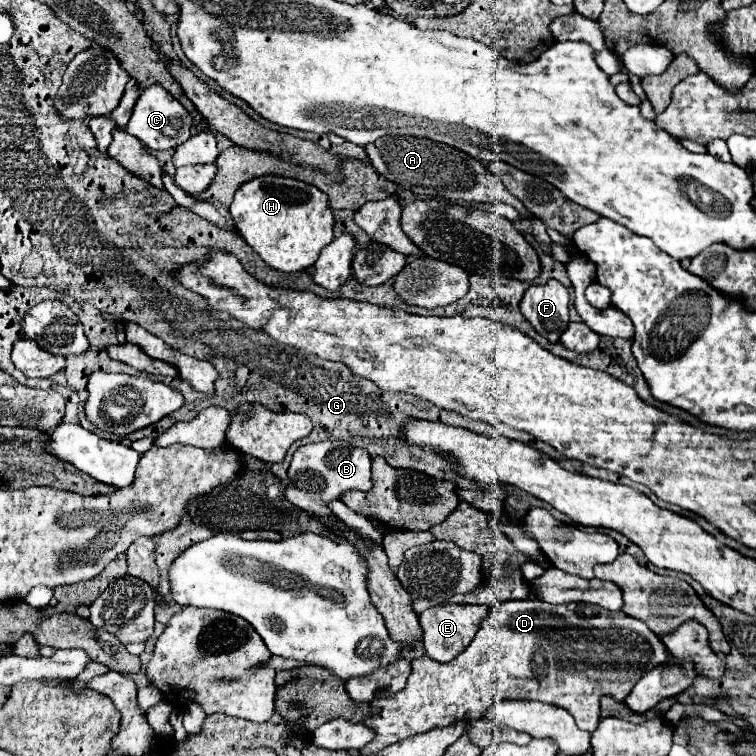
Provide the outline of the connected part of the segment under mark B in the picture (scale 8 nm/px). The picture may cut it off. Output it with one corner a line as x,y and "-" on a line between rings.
326,440
326,442
300,446
294,452
294,458
288,468
286,498
300,510
306,510
308,514
314,514
318,518
334,518
332,510
328,508
330,500
338,498
346,490
370,490
372,488
370,466
372,466
370,454
364,452
364,448
350,446
348,442

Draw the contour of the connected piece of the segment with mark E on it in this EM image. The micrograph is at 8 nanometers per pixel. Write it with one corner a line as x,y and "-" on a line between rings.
442,604
432,610
422,612
422,628
424,628
423,644
426,654
436,662
452,662
476,636
480,620
488,616
488,606
460,606
460,604

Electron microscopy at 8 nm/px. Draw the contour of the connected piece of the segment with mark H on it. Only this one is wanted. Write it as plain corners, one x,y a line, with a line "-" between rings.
260,176
236,190
230,204
230,216
238,234
260,254
260,258
274,270
300,272
314,264
322,248
334,240
334,212
328,208
328,196
304,182
280,176

